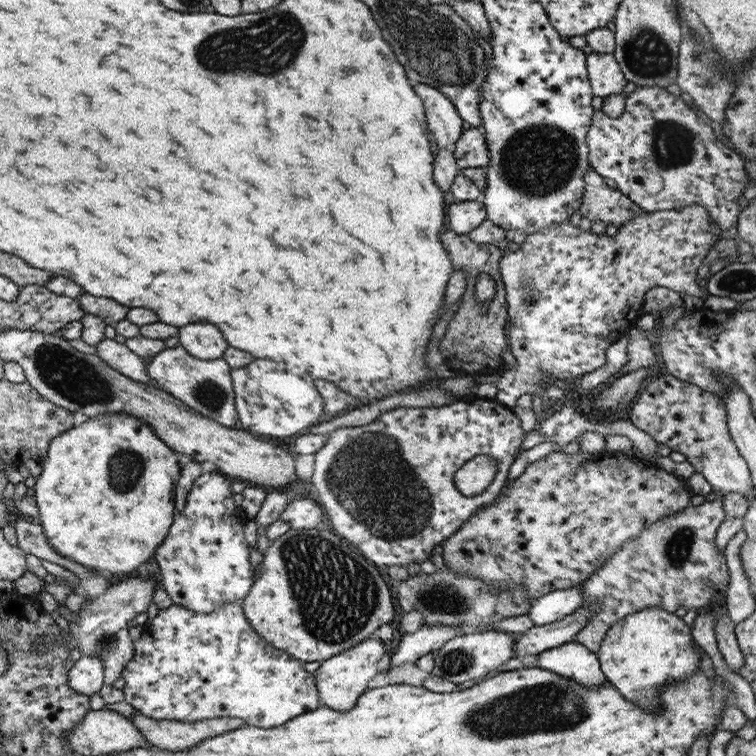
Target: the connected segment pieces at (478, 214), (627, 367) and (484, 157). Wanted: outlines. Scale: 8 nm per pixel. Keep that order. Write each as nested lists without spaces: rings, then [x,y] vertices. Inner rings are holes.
[[[482,198],[459,203],[449,201],[446,211],[446,230],[452,230],[459,235],[468,234],[487,219]]]
[[[632,328],[628,332],[629,342],[627,345],[627,362],[620,368],[617,376],[631,374],[640,368],[650,367],[656,364],[656,354],[652,351],[650,340],[638,330]]]
[[[482,129],[464,130],[452,151],[460,169],[486,168],[490,164],[490,151]]]

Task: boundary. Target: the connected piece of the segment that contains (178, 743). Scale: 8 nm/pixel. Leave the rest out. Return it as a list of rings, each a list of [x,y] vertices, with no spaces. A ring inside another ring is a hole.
[[[140,711],[128,716],[130,722],[145,735],[153,746],[163,751],[182,751],[210,738],[245,725],[241,718],[218,717],[204,721],[182,722],[147,717]]]

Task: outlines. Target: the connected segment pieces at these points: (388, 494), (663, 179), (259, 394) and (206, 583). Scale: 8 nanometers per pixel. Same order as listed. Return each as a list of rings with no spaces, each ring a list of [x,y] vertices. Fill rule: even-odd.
[[[475,396],[466,397],[463,400],[456,401],[453,404],[442,406],[442,408],[398,408],[381,414],[371,424],[366,426],[356,426],[356,428],[338,428],[331,432],[326,438],[326,444],[315,453],[314,473],[311,476],[311,484],[316,488],[316,496],[318,504],[324,508],[325,516],[327,517],[327,526],[332,529],[339,538],[348,542],[352,542],[361,554],[369,561],[372,561],[377,566],[408,566],[408,564],[416,564],[416,562],[424,562],[430,559],[434,554],[434,548],[446,541],[451,535],[461,528],[467,518],[475,512],[478,508],[492,502],[502,492],[502,488],[507,483],[509,470],[514,464],[516,458],[523,451],[522,444],[524,444],[525,433],[521,426],[521,421],[513,414],[513,411],[502,405],[498,400],[484,400],[484,398],[477,398]],[[484,454],[489,458],[498,460],[498,473],[494,480],[476,496],[466,496],[462,494],[455,485],[456,472],[468,460]]]
[[[636,85],[636,89],[630,95],[624,95],[625,97],[625,107],[622,111],[622,115],[618,118],[610,118],[606,116],[604,112],[600,110],[594,110],[594,115],[592,115],[592,122],[588,133],[586,133],[586,142],[588,142],[588,158],[590,158],[590,167],[595,169],[595,171],[601,176],[606,178],[612,178],[616,182],[616,189],[626,197],[630,198],[634,204],[638,204],[644,212],[656,212],[656,211],[669,211],[678,210],[684,208],[684,206],[704,206],[708,216],[710,216],[710,223],[718,224],[718,228],[725,232],[732,226],[736,226],[739,220],[739,215],[741,212],[741,207],[738,204],[738,197],[742,197],[748,186],[748,182],[752,180],[752,176],[746,171],[744,167],[744,160],[738,157],[738,153],[726,147],[722,141],[720,141],[716,135],[714,135],[714,130],[710,127],[708,123],[696,115],[681,97],[672,95],[668,93],[664,87],[659,86],[640,86]]]
[[[253,362],[231,369],[238,426],[253,435],[271,437],[298,436],[318,424],[323,413],[323,399],[310,373],[290,374],[274,370],[274,362]]]
[[[218,472],[202,473],[188,492],[174,530],[169,530],[170,538],[162,541],[162,550],[155,556],[161,586],[172,602],[198,613],[212,613],[226,603],[240,602],[254,583],[255,568],[248,560],[251,549],[244,538],[249,518],[234,502],[233,481]]]

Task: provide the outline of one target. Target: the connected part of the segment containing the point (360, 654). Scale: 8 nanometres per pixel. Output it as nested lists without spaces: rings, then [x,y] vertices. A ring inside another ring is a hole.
[[[372,636],[364,642],[322,661],[320,668],[314,673],[321,704],[332,710],[338,710],[338,712],[350,710],[364,691],[368,690],[370,680],[378,673],[378,661],[385,652],[384,641]]]

